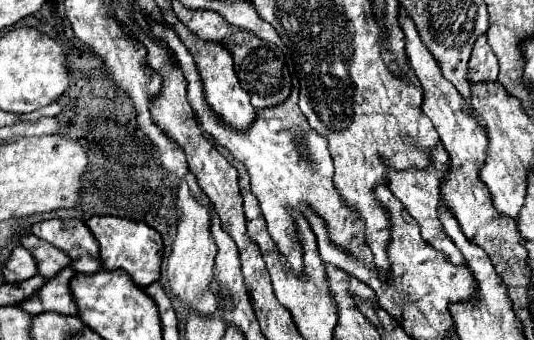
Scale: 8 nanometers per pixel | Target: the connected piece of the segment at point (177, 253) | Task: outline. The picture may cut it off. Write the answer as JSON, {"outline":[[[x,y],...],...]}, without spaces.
{"outline":[[[182,180],[176,188],[176,212],[178,212],[178,232],[172,246],[172,254],[166,264],[170,288],[182,302],[192,306],[196,312],[210,316],[216,312],[216,296],[210,292],[210,280],[212,280],[212,268],[216,256],[216,244],[212,244],[212,234],[210,234],[212,208],[200,204],[190,194],[188,184]]]}

